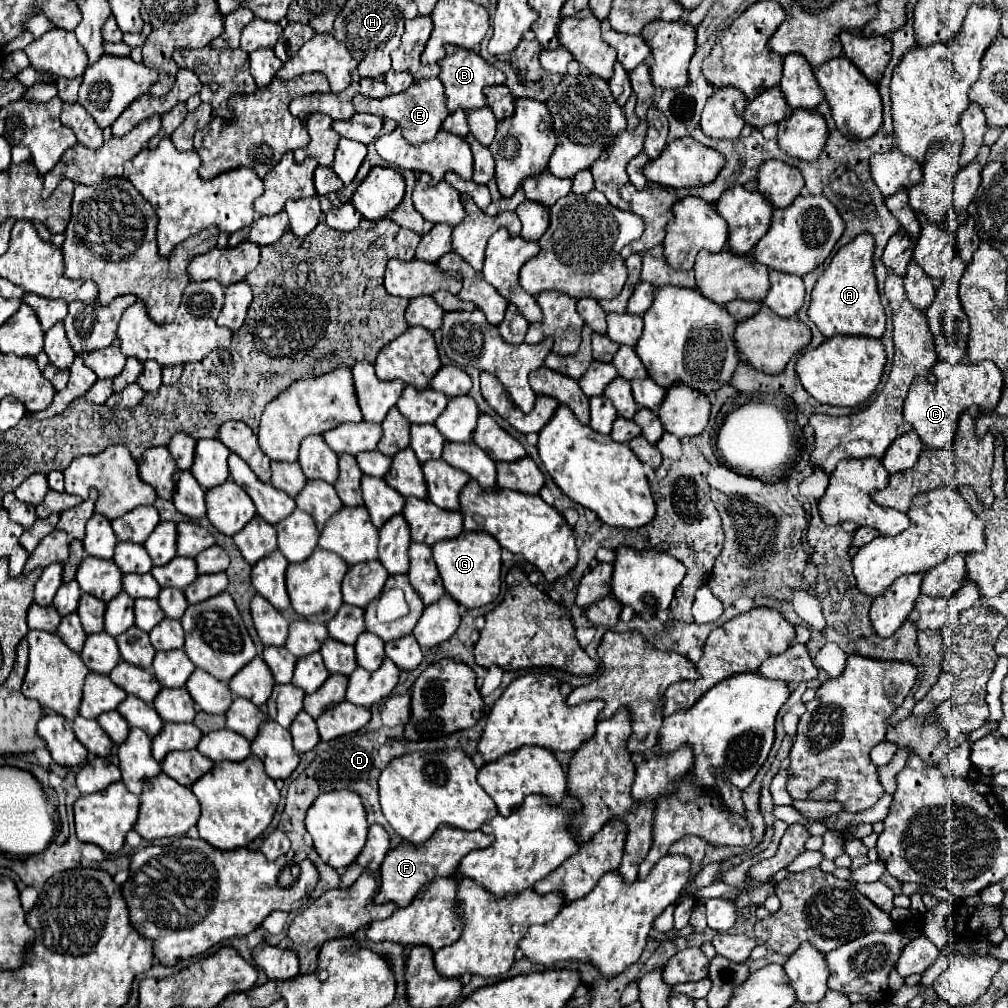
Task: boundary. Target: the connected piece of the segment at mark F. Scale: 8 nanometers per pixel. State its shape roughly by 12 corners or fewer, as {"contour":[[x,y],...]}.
{"contour":[[443,824],[421,846],[399,844],[381,864],[377,904],[405,908],[433,878],[493,836]]}

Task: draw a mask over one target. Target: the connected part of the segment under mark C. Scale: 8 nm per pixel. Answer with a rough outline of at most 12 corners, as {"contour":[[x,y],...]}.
{"contour":[[939,360],[913,380],[903,418],[927,448],[945,448],[965,410],[991,412],[993,362]]}

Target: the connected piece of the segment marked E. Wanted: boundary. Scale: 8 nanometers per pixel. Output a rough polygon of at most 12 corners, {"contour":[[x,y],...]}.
{"contour":[[439,78],[385,98],[355,112],[393,120],[409,144],[435,138],[447,108]]}

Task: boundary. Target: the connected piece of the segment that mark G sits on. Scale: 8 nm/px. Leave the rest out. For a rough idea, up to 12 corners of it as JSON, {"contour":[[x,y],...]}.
{"contour":[[485,532],[433,546],[445,590],[465,608],[501,592],[501,546]]}

